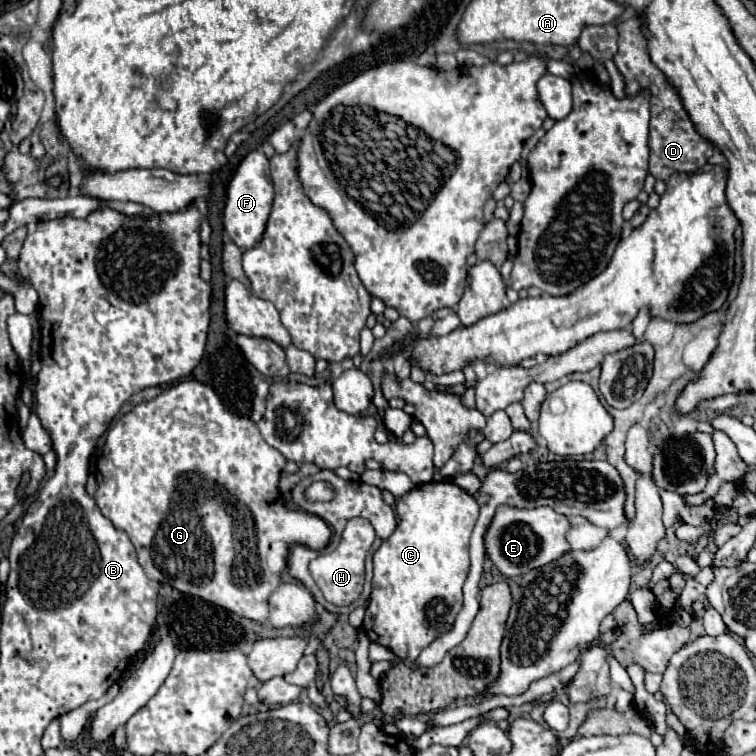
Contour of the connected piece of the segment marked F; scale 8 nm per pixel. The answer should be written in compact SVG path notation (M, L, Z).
M254 150L250 152L234 172L228 190L226 190L226 206L224 206L224 230L232 238L232 242L244 250L254 248L262 232L266 228L270 210L274 202L274 188L272 188L272 178L270 178L270 168L268 168L268 158L264 152Z

